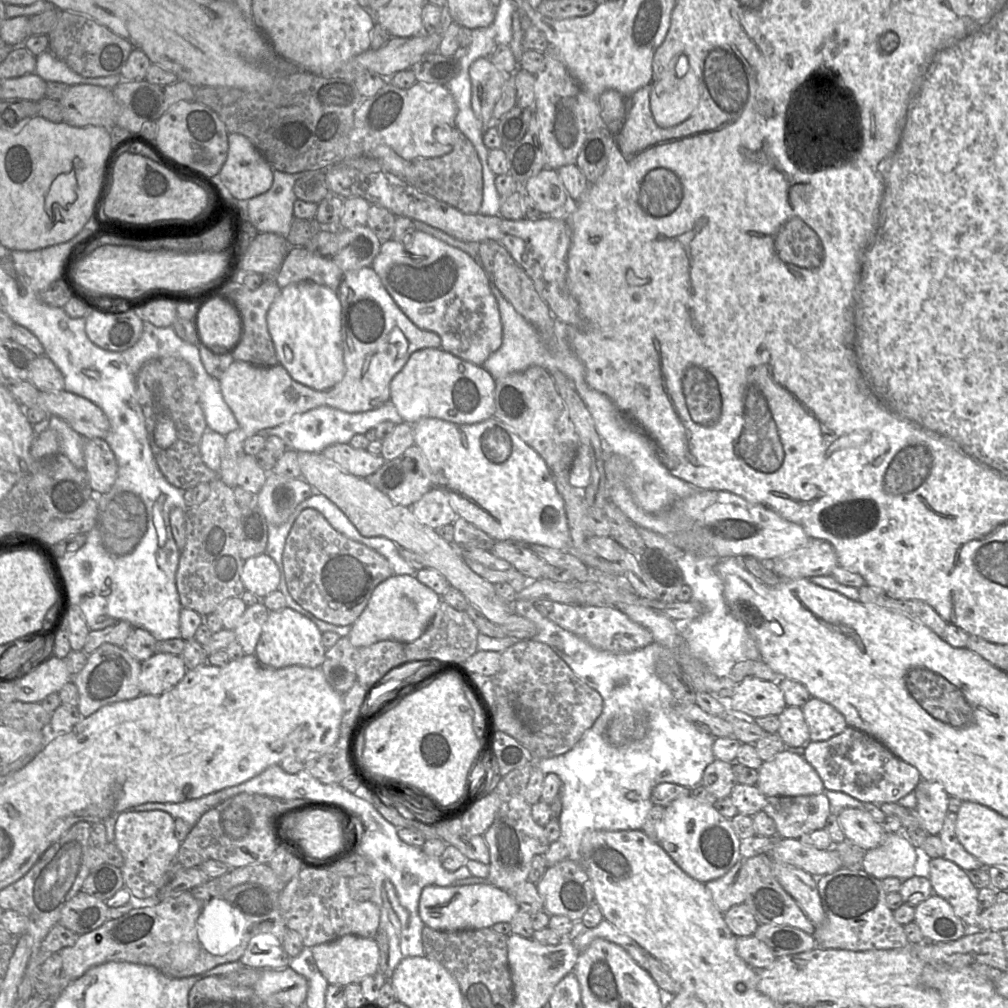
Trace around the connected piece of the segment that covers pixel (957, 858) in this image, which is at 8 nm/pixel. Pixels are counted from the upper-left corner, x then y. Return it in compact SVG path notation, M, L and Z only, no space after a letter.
M948 812L944 820L942 830L938 834L944 845L945 853L943 858L954 862L965 871L988 869L988 867L992 867L992 866L987 866L985 863L980 861L978 858L974 857L963 847L963 845L960 843L956 835L956 821L957 821L957 814L953 812Z

